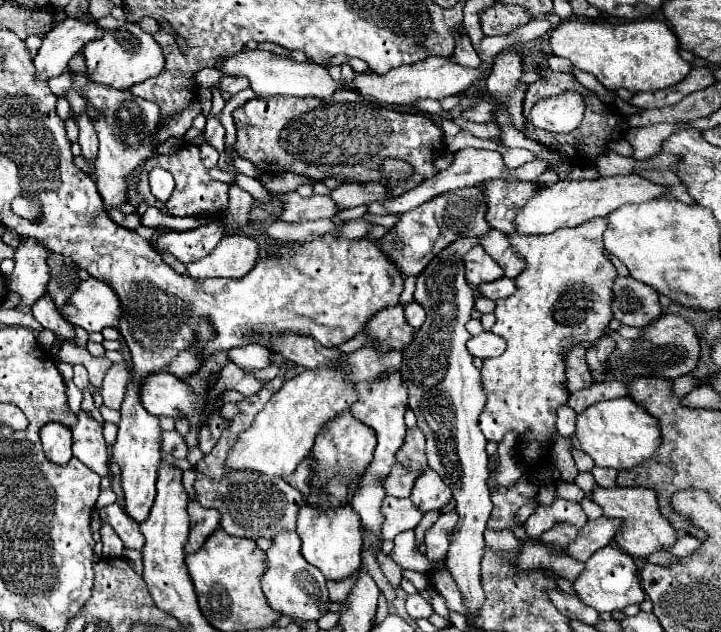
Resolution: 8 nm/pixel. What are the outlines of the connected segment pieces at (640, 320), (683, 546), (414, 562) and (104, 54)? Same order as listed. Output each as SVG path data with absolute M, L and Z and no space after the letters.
M617 276L613 284L613 318L625 326L645 328L661 316L659 294L631 276Z
M685 536L685 538L681 538L669 552L677 554L677 556L689 556L689 554L697 552L699 548L701 548L701 540L693 538L693 536Z
M414 530L402 532L395 537L390 557L402 570L427 572L431 569L428 558L416 549Z
M101 18L101 24L105 28L103 38L83 48L89 80L101 82L101 84L107 84L119 90L129 90L131 86L157 76L165 68L163 50L151 34L143 32L139 26L135 26L133 22L125 22L125 20Z

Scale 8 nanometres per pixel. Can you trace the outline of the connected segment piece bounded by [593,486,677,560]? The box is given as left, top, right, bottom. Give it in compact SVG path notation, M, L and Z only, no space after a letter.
M595 486L593 500L603 508L603 516L623 520L623 528L615 536L615 540L617 540L619 548L623 548L623 552L629 552L633 558L639 556L641 560L647 560L653 552L667 550L677 542L677 530L659 512L657 494L653 490L641 488L641 486L637 486L637 488L621 488L621 486L601 488L601 486Z

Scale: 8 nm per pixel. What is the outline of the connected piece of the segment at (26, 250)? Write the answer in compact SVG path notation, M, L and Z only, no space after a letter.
M23 238L15 252L15 270L9 276L9 288L19 294L19 306L29 308L47 290L49 266L45 262L47 248L35 238Z

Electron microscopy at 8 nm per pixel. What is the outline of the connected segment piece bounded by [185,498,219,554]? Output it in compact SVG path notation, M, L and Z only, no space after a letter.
M189 498L187 510L189 510L189 518L191 518L191 534L189 534L185 552L193 554L219 528L219 512L213 508L203 508L197 500L191 500L191 498Z

